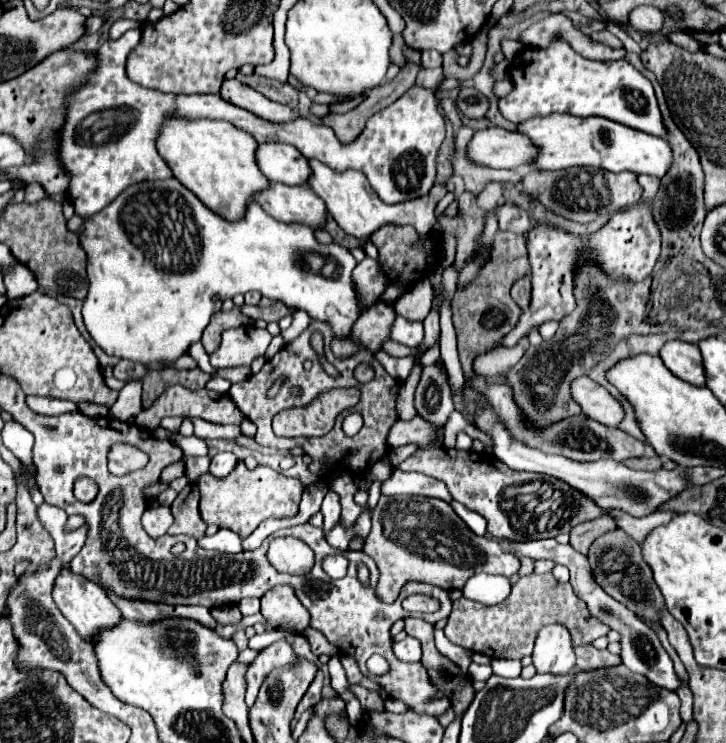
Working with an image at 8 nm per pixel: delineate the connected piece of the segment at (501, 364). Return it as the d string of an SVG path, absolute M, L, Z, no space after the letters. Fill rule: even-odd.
M524 336L516 346L512 348L494 348L492 352L480 354L474 360L474 370L476 374L482 376L496 376L498 372L510 370L518 360L520 360L520 352L526 352L526 338Z

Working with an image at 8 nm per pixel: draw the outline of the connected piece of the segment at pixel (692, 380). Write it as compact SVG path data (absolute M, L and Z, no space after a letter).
M672 340L664 344L664 348L660 350L660 358L666 364L666 368L680 380L692 386L700 386L700 388L704 386L704 366L698 346Z

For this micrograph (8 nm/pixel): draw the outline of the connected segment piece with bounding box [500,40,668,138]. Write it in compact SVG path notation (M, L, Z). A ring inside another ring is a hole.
M558 40L546 50L524 48L510 64L510 78L514 82L514 90L506 98L500 98L500 112L510 122L520 124L534 116L566 112L572 116L604 116L652 136L668 136L652 82L626 60L588 60L576 54L570 44Z

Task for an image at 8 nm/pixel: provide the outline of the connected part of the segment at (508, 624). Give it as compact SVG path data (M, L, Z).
M552 574L522 576L512 586L512 594L496 606L484 606L466 598L456 600L444 634L452 644L458 644L472 652L480 652L490 658L520 660L532 652L532 644L536 640L538 630L554 622L564 624L570 630L574 646L590 644L592 640L608 634L608 626L604 626L598 618L590 616L586 604L572 592L572 586L560 584Z

